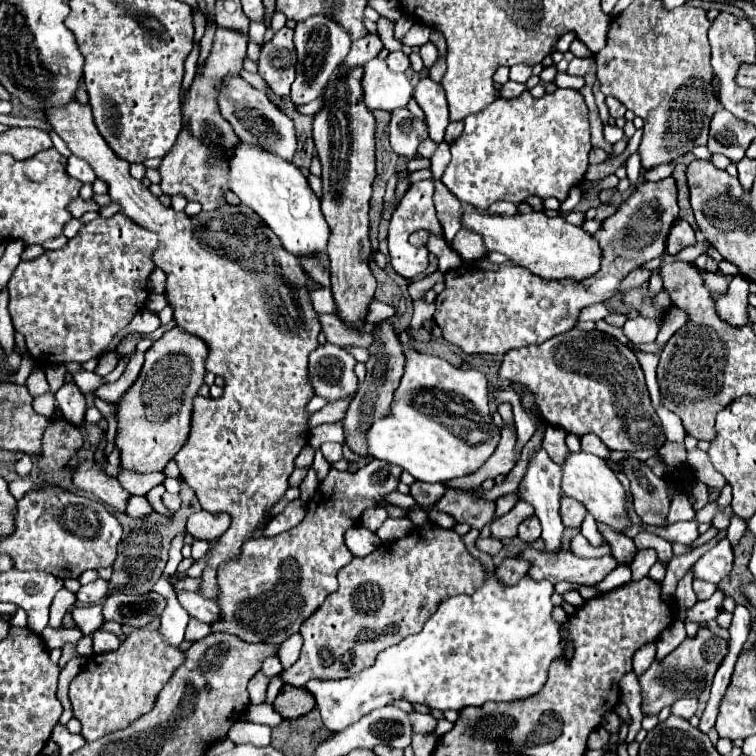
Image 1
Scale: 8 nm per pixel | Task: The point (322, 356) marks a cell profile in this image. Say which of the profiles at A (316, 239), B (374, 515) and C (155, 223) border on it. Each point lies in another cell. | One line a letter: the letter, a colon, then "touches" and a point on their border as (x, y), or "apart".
A: apart
B: apart
C: touches (307, 370)

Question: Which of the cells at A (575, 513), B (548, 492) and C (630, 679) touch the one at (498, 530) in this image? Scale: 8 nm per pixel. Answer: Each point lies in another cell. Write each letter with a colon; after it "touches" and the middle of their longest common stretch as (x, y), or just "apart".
A: apart
B: touches (528, 503)
C: apart

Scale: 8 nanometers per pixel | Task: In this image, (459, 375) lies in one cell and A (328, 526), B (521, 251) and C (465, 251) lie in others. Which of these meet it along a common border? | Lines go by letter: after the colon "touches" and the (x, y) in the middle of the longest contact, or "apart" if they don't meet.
A: touches (390, 463)
B: apart
C: apart

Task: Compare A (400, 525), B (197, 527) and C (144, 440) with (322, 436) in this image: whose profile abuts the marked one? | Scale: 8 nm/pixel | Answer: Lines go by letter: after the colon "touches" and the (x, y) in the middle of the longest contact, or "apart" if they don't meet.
A: apart
B: apart
C: apart

